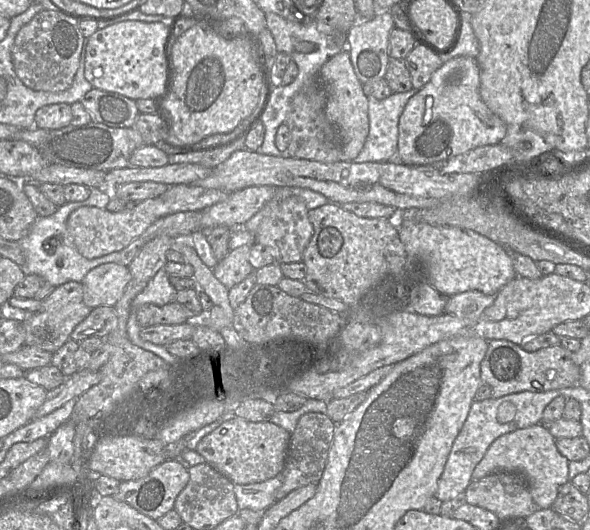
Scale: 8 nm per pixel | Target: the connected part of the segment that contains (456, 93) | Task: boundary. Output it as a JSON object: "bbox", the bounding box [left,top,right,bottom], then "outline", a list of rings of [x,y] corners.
{"bbox":[395,58,507,166],"outline":[[[476,58],[445,59],[430,81],[411,97],[399,119],[395,159],[411,166],[432,165],[477,147],[494,145],[507,133],[505,122],[494,114],[480,95],[480,69]]]}

